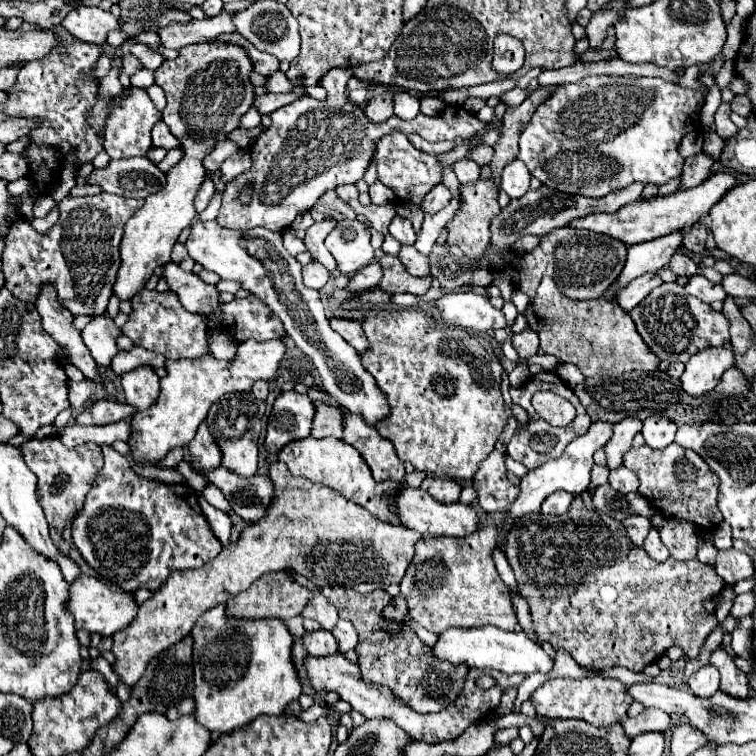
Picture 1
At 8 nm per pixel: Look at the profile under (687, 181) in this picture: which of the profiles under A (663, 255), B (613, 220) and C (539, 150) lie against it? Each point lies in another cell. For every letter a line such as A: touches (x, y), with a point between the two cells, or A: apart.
A: apart
B: touches (696, 185)
C: touches (682, 168)

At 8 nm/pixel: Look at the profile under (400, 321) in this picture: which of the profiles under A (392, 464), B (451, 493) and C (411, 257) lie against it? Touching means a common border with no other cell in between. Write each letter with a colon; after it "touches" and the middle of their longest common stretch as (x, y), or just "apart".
A: touches (392, 444)
B: touches (445, 476)
C: apart

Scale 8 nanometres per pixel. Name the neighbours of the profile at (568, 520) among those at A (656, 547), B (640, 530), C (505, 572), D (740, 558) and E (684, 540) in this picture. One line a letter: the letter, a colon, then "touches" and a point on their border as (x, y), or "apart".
A: touches (652, 557)
B: touches (628, 536)
C: touches (514, 573)
D: touches (719, 575)
E: touches (682, 560)

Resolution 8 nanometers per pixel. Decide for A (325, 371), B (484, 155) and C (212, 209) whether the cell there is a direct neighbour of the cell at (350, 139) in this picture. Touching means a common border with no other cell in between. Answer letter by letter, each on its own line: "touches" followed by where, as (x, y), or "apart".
A: touches (246, 229)
B: touches (486, 144)
C: touches (220, 205)

